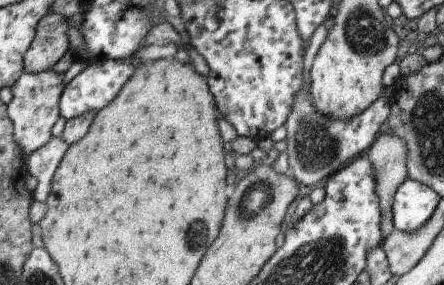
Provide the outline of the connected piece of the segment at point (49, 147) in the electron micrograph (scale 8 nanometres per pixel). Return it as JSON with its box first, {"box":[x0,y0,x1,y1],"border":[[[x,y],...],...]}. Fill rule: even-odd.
{"box":[25,136,68,202],"border":[[[60,136],[50,137],[25,158],[27,171],[37,180],[33,190],[33,200],[45,202],[52,175],[68,147],[67,142],[63,141]]]}

